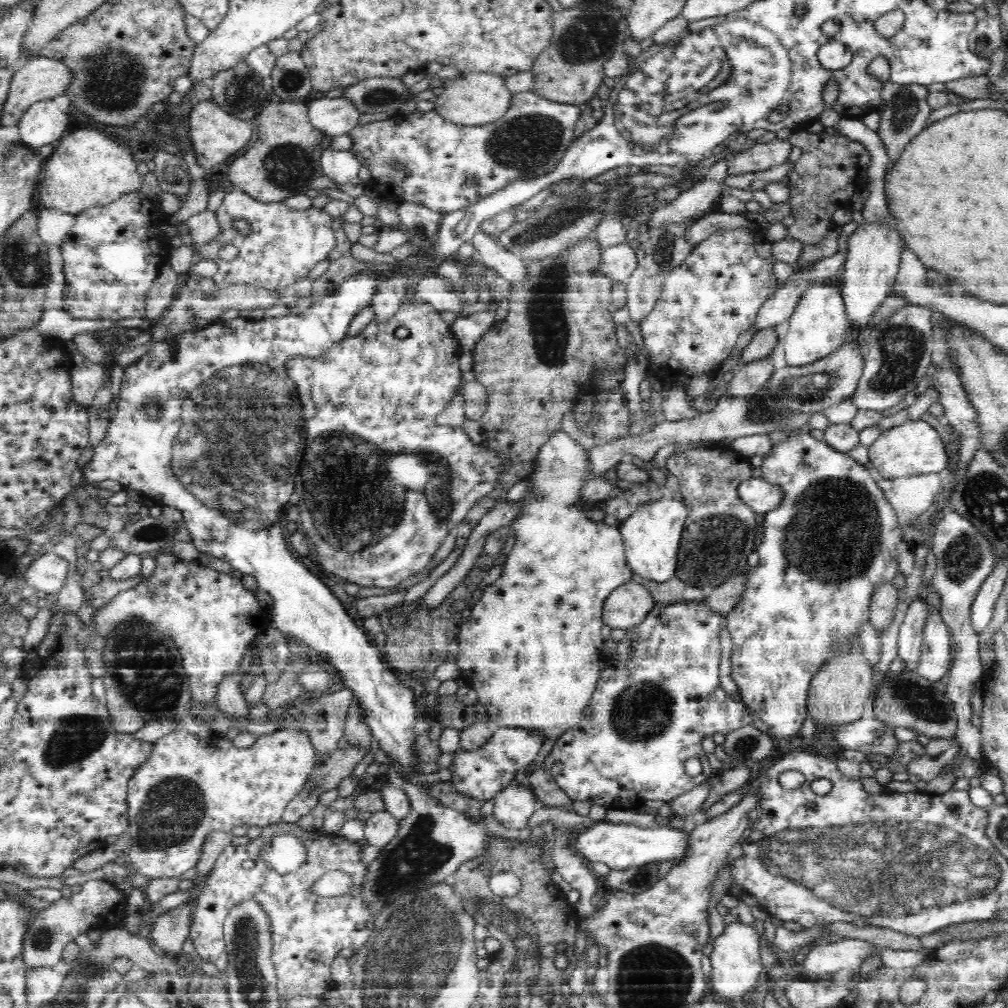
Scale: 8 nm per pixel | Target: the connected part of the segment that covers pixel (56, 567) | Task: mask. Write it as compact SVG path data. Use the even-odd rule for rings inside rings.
M41 554L22 575L27 581L26 586L36 588L40 595L58 594L68 578L70 564L56 554Z

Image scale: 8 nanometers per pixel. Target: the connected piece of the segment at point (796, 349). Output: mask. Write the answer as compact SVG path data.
M816 282L810 285L797 302L792 316L782 327L780 341L784 345L788 366L803 367L815 363L840 348L850 336L848 320L845 302L836 282Z

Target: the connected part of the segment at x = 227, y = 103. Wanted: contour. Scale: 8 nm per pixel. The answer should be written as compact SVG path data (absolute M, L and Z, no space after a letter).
M245 60L228 71L218 72L213 79L211 100L234 117L247 121L254 120L255 116L262 112L264 103L269 102L269 92L262 88L263 78L254 73Z

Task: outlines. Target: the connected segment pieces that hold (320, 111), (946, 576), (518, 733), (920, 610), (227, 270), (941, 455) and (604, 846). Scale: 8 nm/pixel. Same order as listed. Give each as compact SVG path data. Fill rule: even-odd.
M344 96L314 99L307 107L311 124L331 137L348 135L352 128L360 125L362 118L356 105Z
M955 511L946 512L935 526L932 550L938 563L931 581L942 601L940 609L942 619L952 632L951 652L954 655L947 674L945 694L953 702L957 714L956 742L969 758L979 763L982 762L982 756L984 756L982 755L982 739L980 729L970 723L973 715L970 697L976 681L986 675L982 660L980 660L980 638L972 628L971 607L977 590L994 570L996 558L990 544L992 543L974 525Z
M498 727L480 748L459 748L452 764L454 791L483 801L494 798L515 780L514 774L524 771L536 760L544 741L540 735L532 734L522 727Z
M919 595L908 606L898 633L898 657L906 663L904 669L914 671L923 647L924 625L931 614L929 606Z
M225 183L221 206L214 212L221 230L208 244L200 244L198 248L202 258L213 260L217 264L218 270L213 280L218 289L242 285L279 292L307 278L312 268L318 262L326 260L334 250L336 232L333 230L335 214L332 211L326 213L324 208L312 206L306 210L295 210L283 202L265 203L242 192L232 183ZM235 218L243 218L250 223L249 235L235 231L232 225ZM226 244L238 248L238 255L234 260L224 261L218 256L218 251Z
M922 418L884 429L868 448L873 469L886 480L940 473L948 466L948 455L940 434Z
M605 820L585 828L571 840L571 845L590 865L605 862L612 869L622 870L644 867L656 861L658 864L666 860L672 860L674 865L682 863L690 851L690 836L686 830L670 828L669 825L642 828L638 824L609 823Z

